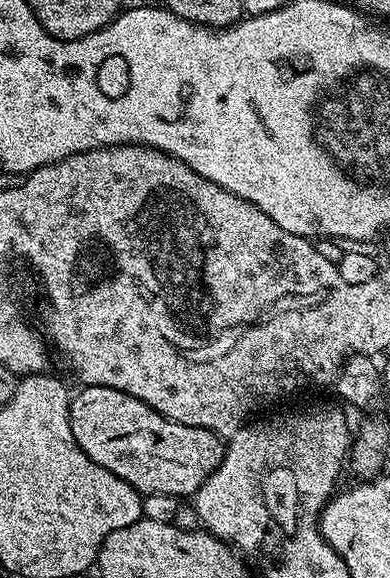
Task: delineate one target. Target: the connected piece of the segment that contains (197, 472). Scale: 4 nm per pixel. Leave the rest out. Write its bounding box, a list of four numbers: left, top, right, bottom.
[69,384,225,498]

